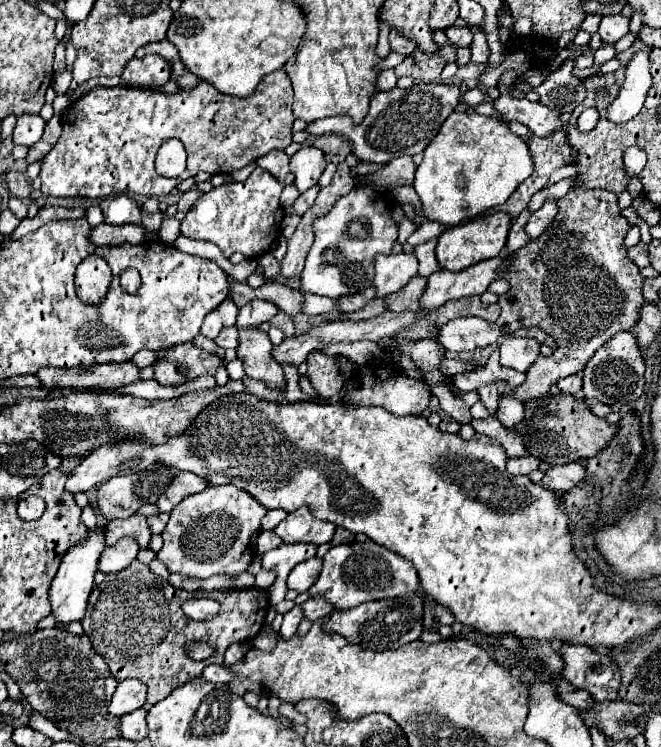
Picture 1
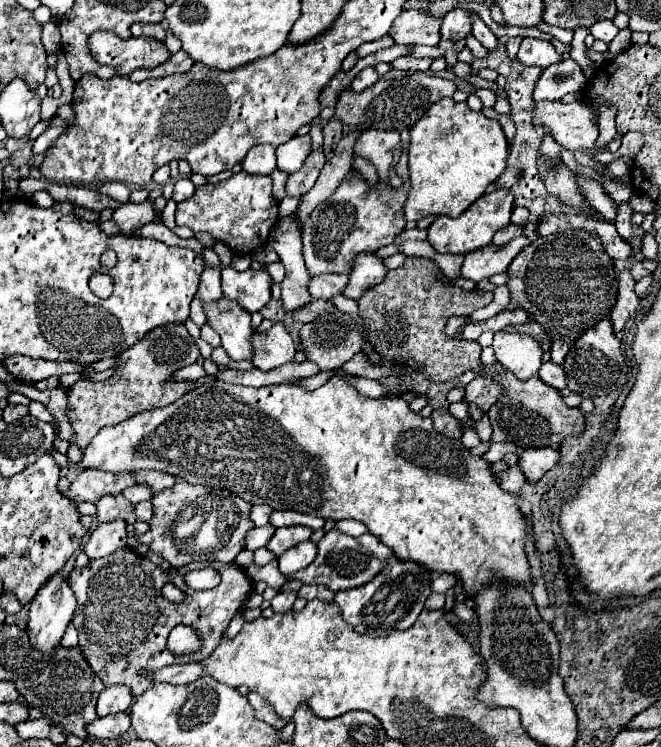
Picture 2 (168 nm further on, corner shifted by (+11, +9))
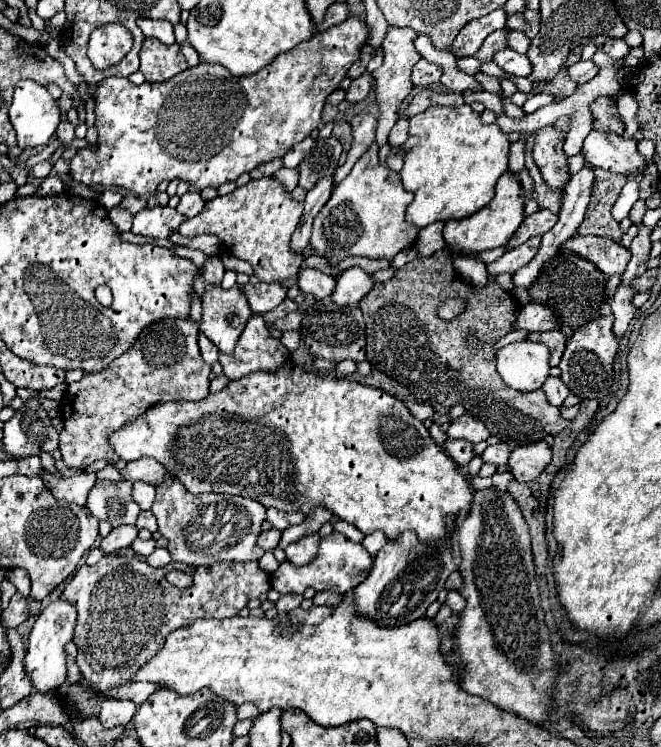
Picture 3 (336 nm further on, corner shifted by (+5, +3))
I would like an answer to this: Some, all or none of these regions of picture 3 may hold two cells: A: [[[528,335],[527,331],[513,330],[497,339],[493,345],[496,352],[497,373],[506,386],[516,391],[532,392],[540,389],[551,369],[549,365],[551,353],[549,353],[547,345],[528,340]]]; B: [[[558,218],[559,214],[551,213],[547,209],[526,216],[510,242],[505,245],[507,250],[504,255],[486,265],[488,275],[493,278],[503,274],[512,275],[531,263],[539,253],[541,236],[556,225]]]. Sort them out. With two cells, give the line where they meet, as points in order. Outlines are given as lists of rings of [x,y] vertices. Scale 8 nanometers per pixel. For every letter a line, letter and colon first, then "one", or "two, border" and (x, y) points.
A: two, border (526, 338), (509, 342), (496, 352)
B: two, border (540, 236), (531, 236), (520, 245), (507, 250)

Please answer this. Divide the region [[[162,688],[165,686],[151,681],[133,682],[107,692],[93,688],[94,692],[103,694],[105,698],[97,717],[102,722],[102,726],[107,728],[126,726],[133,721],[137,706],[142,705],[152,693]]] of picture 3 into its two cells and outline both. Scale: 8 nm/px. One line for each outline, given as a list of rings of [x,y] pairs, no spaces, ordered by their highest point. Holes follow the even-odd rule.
[[[138,681],[123,685],[121,688],[113,688],[112,691],[102,692],[98,688],[93,688],[94,692],[103,694],[104,698],[127,699],[134,701],[136,706],[142,705],[152,693],[165,688],[162,684],[152,683],[151,681]]]
[[[105,698],[102,702],[98,719],[107,728],[126,726],[133,721],[137,706],[134,701],[127,699]]]

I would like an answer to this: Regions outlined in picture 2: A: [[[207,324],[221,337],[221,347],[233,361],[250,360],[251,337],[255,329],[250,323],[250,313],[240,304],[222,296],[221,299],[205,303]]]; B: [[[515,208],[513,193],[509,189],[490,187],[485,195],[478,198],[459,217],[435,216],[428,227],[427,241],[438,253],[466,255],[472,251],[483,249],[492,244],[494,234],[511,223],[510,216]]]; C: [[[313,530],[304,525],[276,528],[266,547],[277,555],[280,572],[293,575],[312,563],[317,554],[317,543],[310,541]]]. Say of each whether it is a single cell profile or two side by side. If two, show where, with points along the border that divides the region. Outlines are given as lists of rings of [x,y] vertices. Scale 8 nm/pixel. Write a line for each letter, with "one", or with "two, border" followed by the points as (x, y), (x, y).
A: one
B: one
C: two, border (309, 540), (297, 542), (277, 556)

